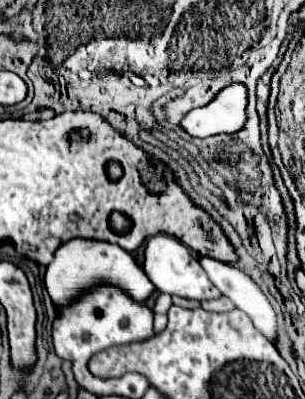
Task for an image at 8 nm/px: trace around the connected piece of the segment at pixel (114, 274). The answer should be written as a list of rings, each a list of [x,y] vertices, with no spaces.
[[[86,238],[68,240],[56,250],[52,262],[46,266],[44,286],[56,306],[70,306],[82,294],[86,294],[88,288],[98,288],[98,286],[120,288],[134,302],[140,302],[140,304],[146,304],[146,300],[156,290],[156,286],[150,282],[150,278],[146,276],[146,272],[134,260],[132,254],[128,254],[116,244],[108,244],[102,240],[86,240]]]

